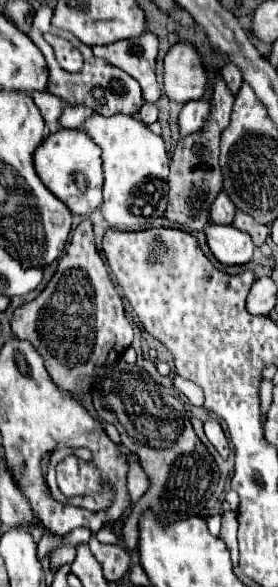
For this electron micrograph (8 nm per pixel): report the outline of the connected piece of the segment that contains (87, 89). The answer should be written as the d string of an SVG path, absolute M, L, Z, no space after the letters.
M37 18L33 20L33 32L29 34L29 38L35 42L35 46L43 52L45 60L47 60L47 68L49 68L49 82L47 82L47 90L55 96L59 96L61 100L65 102L71 102L71 104L83 104L95 112L101 112L105 116L113 116L113 114L137 114L141 104L143 104L143 96L141 96L141 88L139 84L135 84L135 80L131 80L131 76L127 76L125 72L119 72L119 68L115 68L113 64L107 64L105 60L99 60L93 56L91 48L83 42L79 42L77 38L69 36L67 32L57 32L61 38L69 40L81 54L83 54L83 68L79 72L67 72L63 70L57 60L55 60L55 54L53 54L53 48L43 40L43 32L41 26L37 26Z

